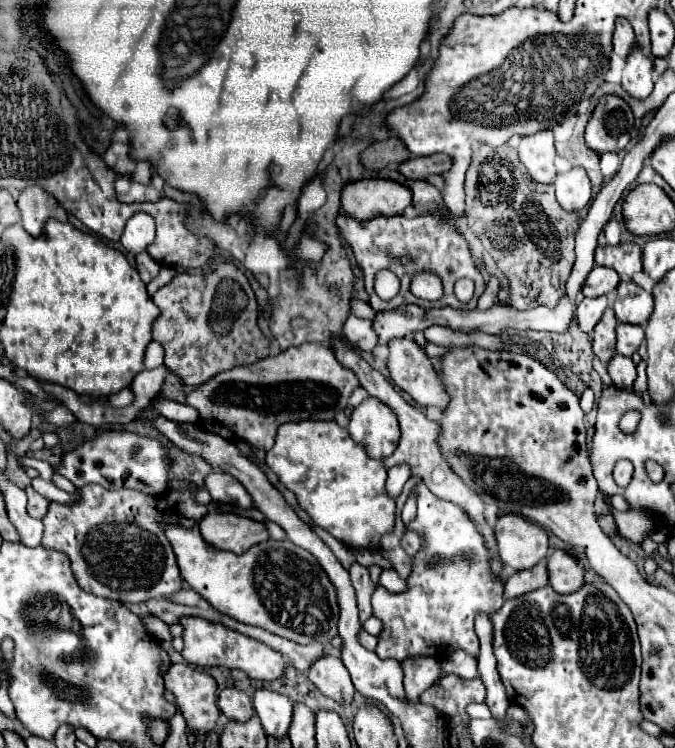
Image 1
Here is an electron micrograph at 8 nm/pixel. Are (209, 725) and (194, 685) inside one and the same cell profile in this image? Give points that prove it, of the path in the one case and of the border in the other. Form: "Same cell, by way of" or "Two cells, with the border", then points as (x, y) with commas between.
Same cell, by way of (204, 725)

